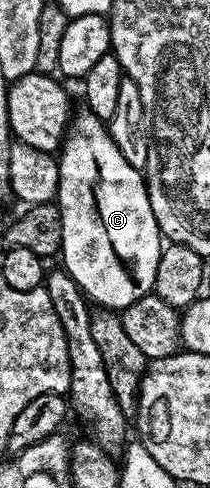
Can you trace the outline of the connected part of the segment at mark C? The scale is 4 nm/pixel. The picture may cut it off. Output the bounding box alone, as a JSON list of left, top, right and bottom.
[56,109,164,312]

